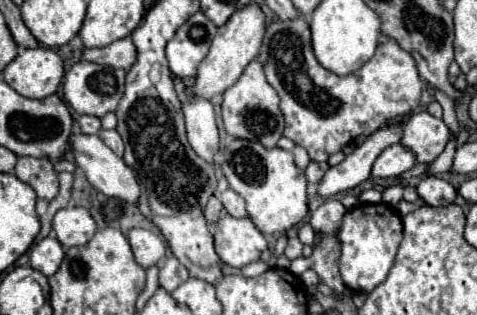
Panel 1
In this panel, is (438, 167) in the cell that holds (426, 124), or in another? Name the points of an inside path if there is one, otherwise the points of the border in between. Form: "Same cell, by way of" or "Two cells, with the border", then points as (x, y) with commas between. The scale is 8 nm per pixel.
Two cells, with the border (429, 165), (436, 158), (438, 158), (440, 154), (442, 154), (442, 152), (445, 150), (445, 147), (448, 145), (448, 142), (452, 138)

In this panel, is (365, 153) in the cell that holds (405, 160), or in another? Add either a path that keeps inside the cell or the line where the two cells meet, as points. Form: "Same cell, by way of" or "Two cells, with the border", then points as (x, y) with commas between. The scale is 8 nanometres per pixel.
Two cells, with the border (371, 177), (372, 166), (376, 158), (388, 146), (401, 141)

